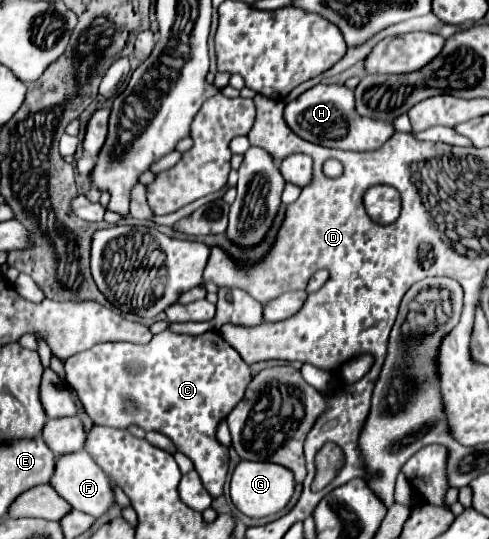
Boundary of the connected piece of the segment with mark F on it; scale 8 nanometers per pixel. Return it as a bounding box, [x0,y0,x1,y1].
[50,449,114,517]

